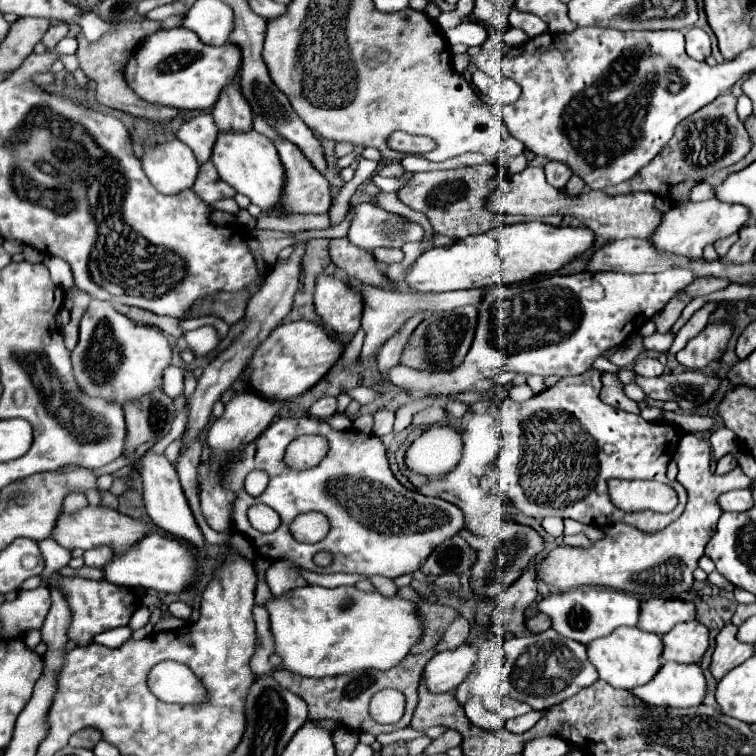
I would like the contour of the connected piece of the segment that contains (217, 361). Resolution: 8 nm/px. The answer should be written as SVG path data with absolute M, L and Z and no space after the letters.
M298 244L298 248L294 250L292 258L282 262L280 266L274 268L274 272L270 272L262 284L262 288L250 298L248 308L246 308L246 316L244 316L244 324L246 328L232 340L232 344L220 352L206 368L204 374L198 380L198 386L190 398L190 416L188 416L188 428L186 428L186 438L184 442L188 442L190 438L198 438L200 430L206 426L208 416L212 414L212 406L214 402L224 394L224 390L228 390L232 386L232 382L240 376L240 372L244 370L244 366L248 364L248 360L252 358L254 350L258 348L258 344L262 344L268 334L288 316L292 302L294 302L294 294L298 290L300 284L300 262L304 256L304 244Z

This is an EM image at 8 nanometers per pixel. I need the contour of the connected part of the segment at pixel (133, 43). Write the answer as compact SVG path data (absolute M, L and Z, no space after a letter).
M138 20L138 22L120 22L114 32L106 34L102 40L98 42L88 42L84 38L84 34L78 34L78 60L80 60L80 68L86 72L88 78L96 80L96 100L102 106L108 108L116 108L122 112L128 112L132 116L142 116L148 120L156 120L156 122L168 122L178 114L178 108L170 108L170 106L162 106L162 104L150 104L146 100L142 100L138 94L134 94L134 90L126 84L124 78L124 68L128 64L128 58L134 54L134 50L154 32L162 30L162 22L160 20Z

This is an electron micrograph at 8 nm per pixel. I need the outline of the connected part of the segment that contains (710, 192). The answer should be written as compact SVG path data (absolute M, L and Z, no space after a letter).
M702 182L702 184L698 184L698 186L692 190L692 196L690 196L690 200L698 202L698 200L714 198L714 196L716 196L716 188L714 188L714 186L710 186L710 184L706 184L706 182Z

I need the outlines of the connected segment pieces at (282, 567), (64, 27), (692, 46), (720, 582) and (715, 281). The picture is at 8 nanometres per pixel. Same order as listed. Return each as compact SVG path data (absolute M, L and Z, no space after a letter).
M276 560L266 570L266 582L268 582L274 596L282 596L288 590L294 590L298 586L306 586L306 580L294 570L294 564L290 564L288 560Z
M58 22L56 26L50 26L50 28L48 28L48 32L44 34L42 42L46 44L48 50L52 50L54 44L56 44L58 40L62 40L66 34L68 34L68 22Z
M690 28L686 32L686 52L694 60L700 60L700 62L706 60L712 54L708 34L704 30L700 30L700 28Z
M716 570L708 574L707 580L710 581L716 587L718 587L720 590L724 590L726 592L732 592L735 588L735 586L731 582L725 579Z
M712 276L706 278L695 278L692 284L681 290L678 295L688 294L693 298L707 295L726 288L730 283Z

